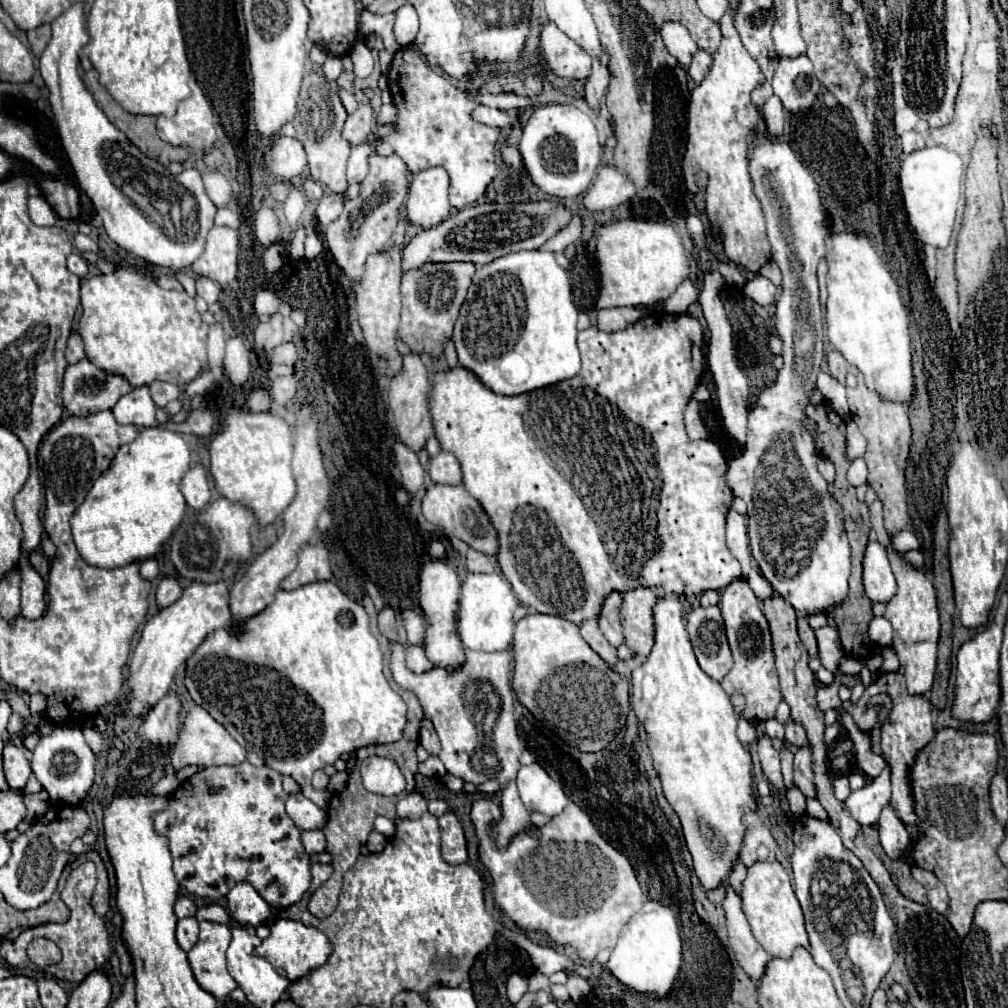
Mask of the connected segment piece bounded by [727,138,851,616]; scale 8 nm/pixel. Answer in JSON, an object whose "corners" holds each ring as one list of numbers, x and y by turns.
{"corners":[[775,138,759,142,751,152,749,172,755,184,755,194,761,200,765,212,773,262,783,272,783,290,775,312,775,330,783,340,783,368,777,374,777,382,761,390,755,408,749,412,747,448,739,462,733,462,731,472,727,472,727,484,731,486,733,494,743,498,747,504,749,546,763,576,769,580,775,592,779,592,779,596,797,610,797,614,807,616,843,602,847,596,847,580,851,572,851,552,843,528,843,512,835,498,827,492,827,482,817,470,819,452,815,448,815,438,803,424,805,408,809,406,813,390,817,388,815,380,823,360,823,324,815,272,821,256,825,256,823,240,827,226,817,184,811,172,797,160,787,142,779,142]]}

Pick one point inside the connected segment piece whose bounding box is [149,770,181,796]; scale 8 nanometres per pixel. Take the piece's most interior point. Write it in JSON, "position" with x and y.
{"position":[168,784]}

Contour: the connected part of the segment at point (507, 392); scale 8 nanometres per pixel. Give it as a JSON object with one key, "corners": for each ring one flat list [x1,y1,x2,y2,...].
{"corners":[[521,250,495,258,493,262,477,268,467,300,461,306,453,332,459,366,473,372,485,388,501,396,521,396,537,388,569,380,581,370,577,350,578,315,569,274,557,264,553,252]]}

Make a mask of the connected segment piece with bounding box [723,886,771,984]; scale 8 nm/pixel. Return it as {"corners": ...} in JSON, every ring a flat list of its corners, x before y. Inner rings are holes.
{"corners":[[727,886,727,896,723,902,725,914,727,914,727,930,729,930,729,942,733,946,735,958,741,964,741,968,745,970,745,974,759,984,767,964,771,960,771,956,767,956,767,952,761,948,761,944,753,938,751,928,745,920,745,914,741,910,741,900,739,896,731,890,731,886]]}

